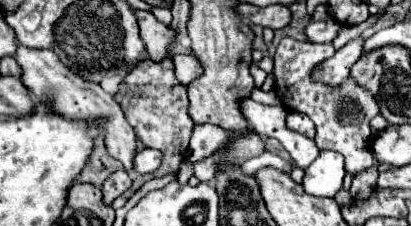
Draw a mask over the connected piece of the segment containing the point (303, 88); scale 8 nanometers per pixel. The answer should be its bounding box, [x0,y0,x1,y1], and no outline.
[274,39,378,173]

